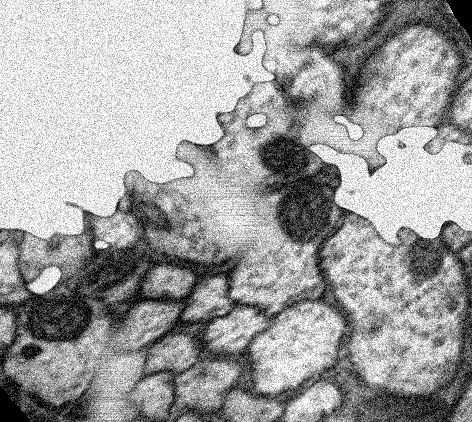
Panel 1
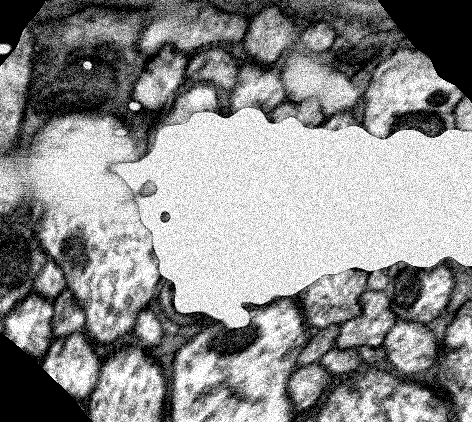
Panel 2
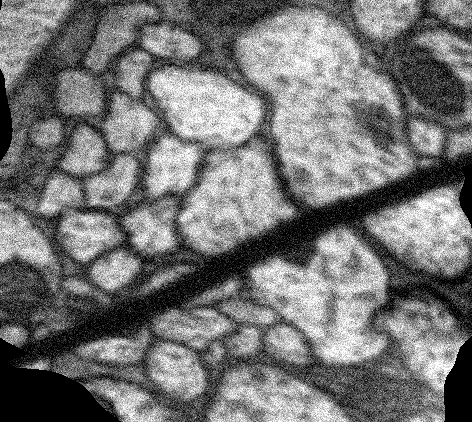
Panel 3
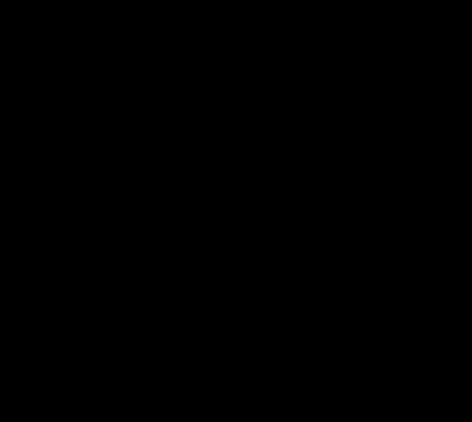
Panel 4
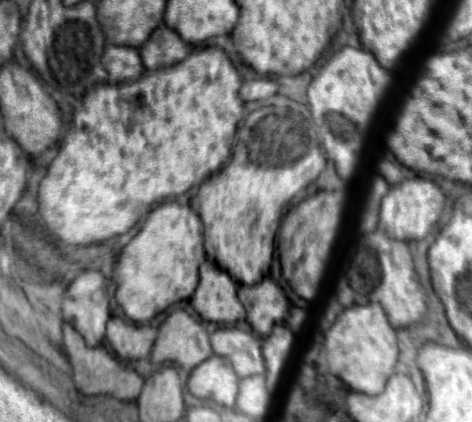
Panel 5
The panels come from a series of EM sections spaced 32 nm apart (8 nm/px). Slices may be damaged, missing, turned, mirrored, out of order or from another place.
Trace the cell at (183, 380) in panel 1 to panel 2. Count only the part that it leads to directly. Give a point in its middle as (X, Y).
(259, 91)

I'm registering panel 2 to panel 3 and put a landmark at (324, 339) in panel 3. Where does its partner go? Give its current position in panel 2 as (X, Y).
(273, 405)

